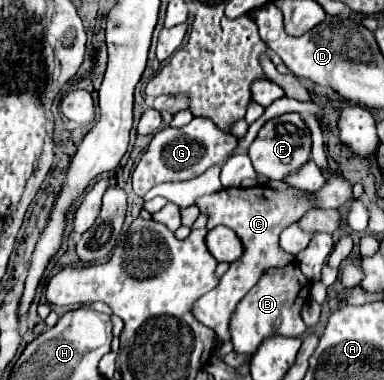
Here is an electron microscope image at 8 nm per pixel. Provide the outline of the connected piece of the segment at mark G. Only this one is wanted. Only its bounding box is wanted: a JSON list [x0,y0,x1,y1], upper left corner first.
[132,118,236,196]

